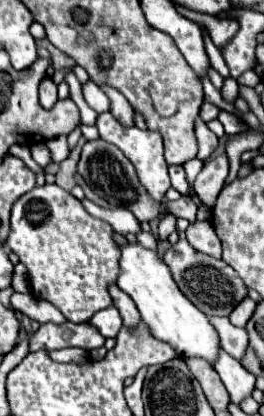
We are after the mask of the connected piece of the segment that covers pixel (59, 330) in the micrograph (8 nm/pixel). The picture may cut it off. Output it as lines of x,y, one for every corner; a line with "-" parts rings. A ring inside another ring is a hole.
71,321
63,325
45,323
29,337
29,351
39,349
63,349
63,347
81,347
85,351
93,351
105,345
105,337
89,323
73,325

